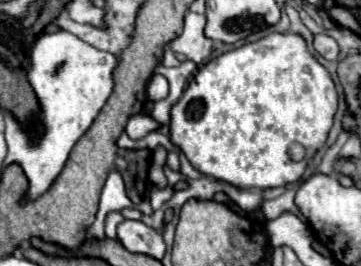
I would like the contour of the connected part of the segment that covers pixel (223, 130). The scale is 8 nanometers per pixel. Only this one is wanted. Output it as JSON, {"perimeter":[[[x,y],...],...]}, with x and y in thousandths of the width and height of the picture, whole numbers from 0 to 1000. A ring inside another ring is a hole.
{"perimeter":[[[748,124],[704,162],[687,162],[687,169],[670,169],[659,184],[643,184],[632,199],[615,199],[609,214],[576,229],[565,252],[548,259],[548,274],[532,289],[532,305],[521,312],[510,357],[499,365],[493,387],[476,395],[476,432],[471,432],[471,530],[521,590],[521,605],[537,620],[537,635],[548,635],[554,650],[576,658],[576,665],[593,665],[604,680],[620,680],[620,688],[637,688],[648,695],[654,711],[693,711],[693,703],[709,703],[709,711],[748,711],[748,703],[781,703],[792,688],[809,688],[809,680],[825,680],[853,620],[853,605],[870,590],[870,575],[881,560],[898,553],[903,538],[903,515],[909,515],[909,492],[920,477],[920,447],[925,447],[925,425],[931,425],[931,402],[936,402],[936,350],[931,350],[931,320],[920,305],[920,289],[909,282],[909,267],[870,222],[870,207],[848,184],[848,162],[837,139],[814,132],[814,124]],[[814,538],[831,538],[842,560],[848,560],[848,583],[842,598],[831,605],[814,605],[809,583],[803,583],[803,553]]]}

